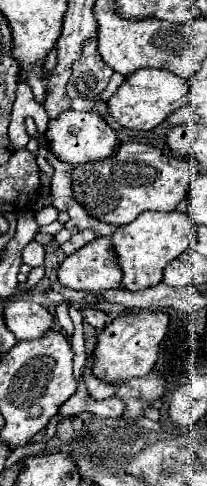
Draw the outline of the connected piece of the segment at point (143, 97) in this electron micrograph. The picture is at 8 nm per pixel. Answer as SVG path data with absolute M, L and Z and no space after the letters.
M142 68L140 72L134 72L130 78L126 78L118 92L108 100L108 112L124 128L154 130L160 122L164 122L176 108L184 106L186 102L188 102L186 80L180 80L178 76L172 76L170 72L164 70Z

